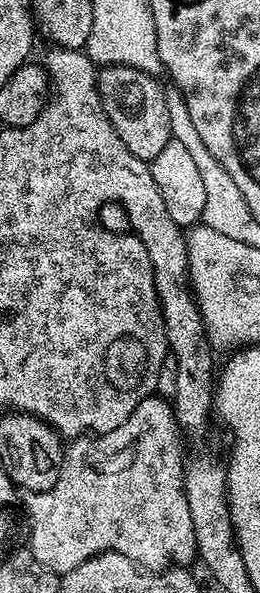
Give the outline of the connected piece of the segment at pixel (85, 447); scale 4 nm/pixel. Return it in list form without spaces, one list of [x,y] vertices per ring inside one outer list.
[[[158,394],[149,396],[144,402],[140,402],[140,406],[136,406],[136,410],[132,410],[132,414],[123,424],[116,426],[116,430],[94,434],[89,438],[71,439],[62,458],[62,469],[56,486],[52,486],[52,490],[26,494],[21,497],[24,516],[28,521],[28,551],[36,558],[36,562],[40,562],[40,566],[59,574],[76,570],[78,566],[88,562],[88,558],[98,556],[102,552],[124,554],[124,558],[134,561],[143,570],[165,570],[171,566],[190,566],[190,563],[195,563],[198,550],[192,514],[189,513],[188,498],[185,497],[183,463],[184,433],[178,426],[177,418],[174,417],[171,401]]]

